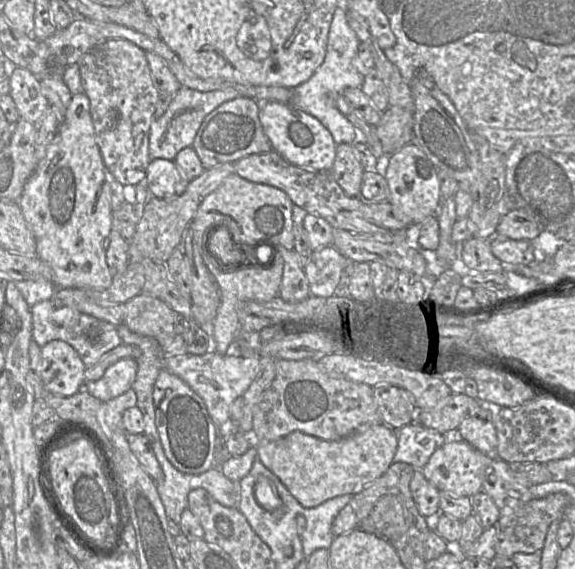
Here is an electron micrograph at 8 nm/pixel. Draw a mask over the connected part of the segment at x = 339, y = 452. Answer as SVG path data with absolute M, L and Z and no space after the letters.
M383 423L360 428L336 441L326 441L295 431L274 441L259 443L257 459L281 481L302 507L313 508L340 495L354 496L379 479L392 465L397 445L397 431Z

